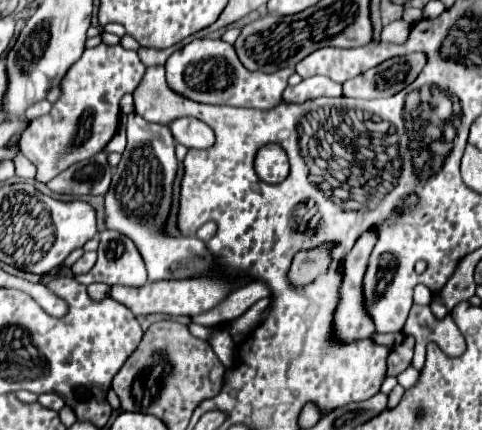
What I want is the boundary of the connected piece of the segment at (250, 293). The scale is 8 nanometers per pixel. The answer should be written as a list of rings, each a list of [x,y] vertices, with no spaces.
[[[262,281],[252,282],[245,287],[234,290],[218,309],[210,309],[210,313],[204,313],[202,317],[192,317],[198,325],[220,325],[224,321],[230,321],[234,317],[240,317],[248,307],[251,307],[259,299],[269,297],[270,290]]]

